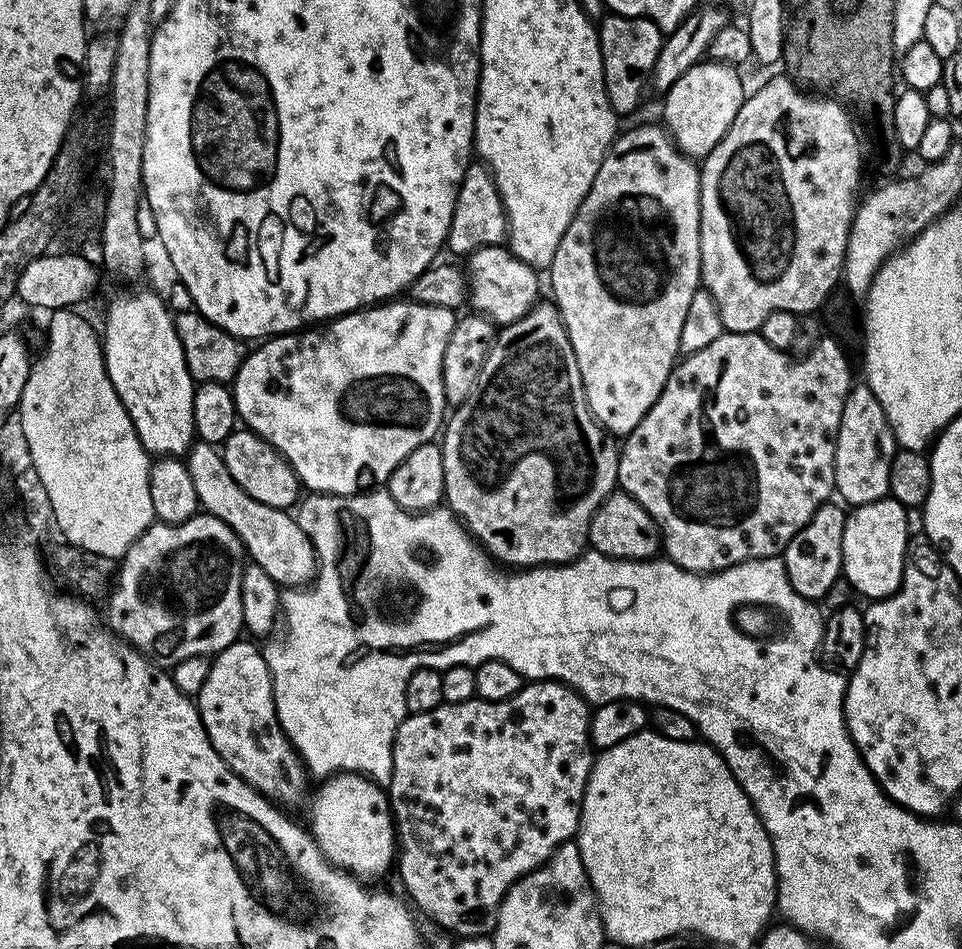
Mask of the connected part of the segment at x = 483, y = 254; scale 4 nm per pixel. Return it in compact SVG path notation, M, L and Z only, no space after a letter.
M495 244L479 248L466 260L468 300L479 315L489 317L493 324L512 324L536 307L540 292L537 269L519 260L507 247Z

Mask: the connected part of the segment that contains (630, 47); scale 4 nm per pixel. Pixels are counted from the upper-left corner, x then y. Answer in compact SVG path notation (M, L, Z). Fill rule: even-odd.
M608 14L599 21L598 31L606 94L617 117L624 118L639 106L644 87L649 87L650 77L655 70L655 63L658 62L659 51L662 50L666 36L654 21L647 20L644 16Z

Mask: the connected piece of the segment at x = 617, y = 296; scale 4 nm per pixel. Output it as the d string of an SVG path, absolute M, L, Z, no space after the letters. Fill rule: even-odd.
M640 124L629 132L621 131L613 140L612 147L604 155L602 166L598 166L598 174L594 174L594 186L590 186L582 206L578 206L566 234L562 234L558 254L554 254L554 262L550 269L552 292L556 295L554 303L560 309L560 317L564 319L570 346L574 346L574 358L578 362L586 402L601 428L616 438L631 434L634 426L642 422L650 406L654 406L658 394L662 394L681 355L680 339L686 309L690 306L690 298L694 298L694 294L702 284L700 279L700 169L693 157L685 156L677 148L676 141L669 136L667 127L657 124Z

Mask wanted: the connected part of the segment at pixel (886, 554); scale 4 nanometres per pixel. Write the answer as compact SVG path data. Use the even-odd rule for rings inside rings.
M891 498L857 504L845 515L842 530L842 576L852 587L853 593L868 596L869 601L881 600L893 596L900 589L902 570L910 533L908 533L909 509Z

